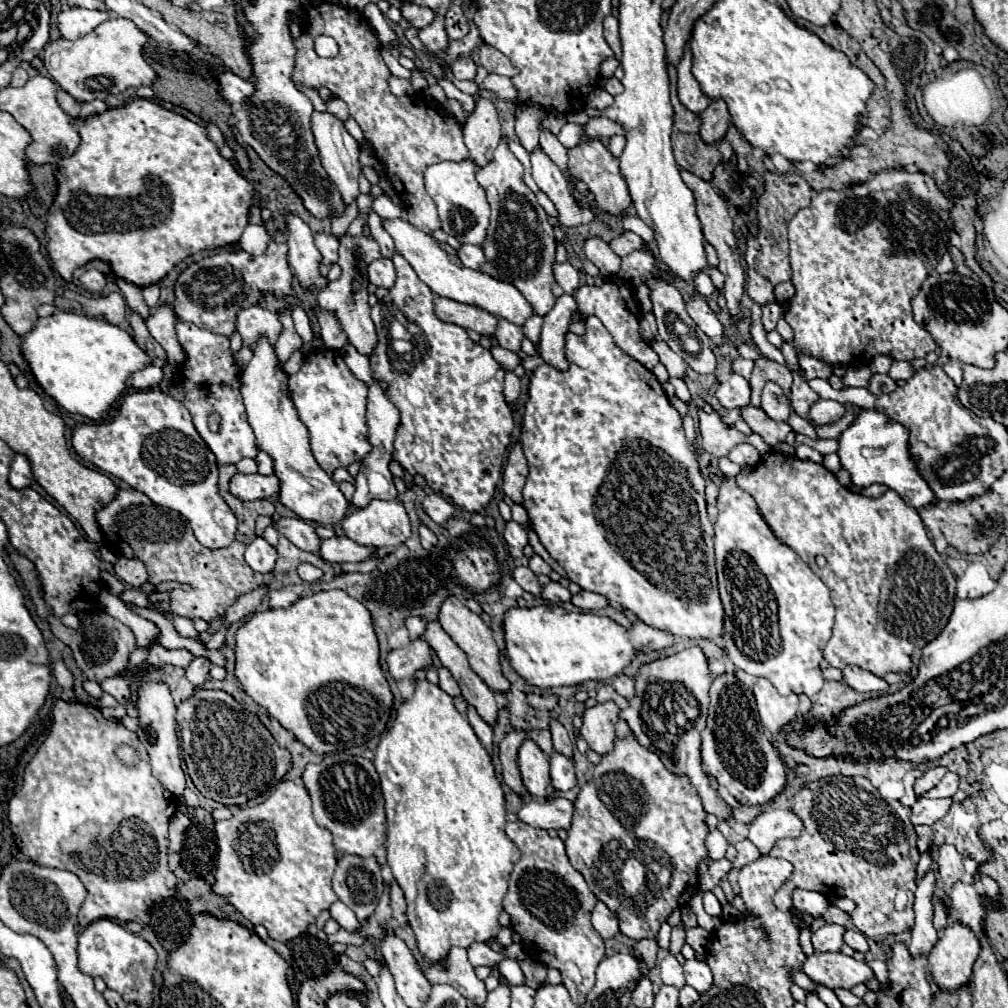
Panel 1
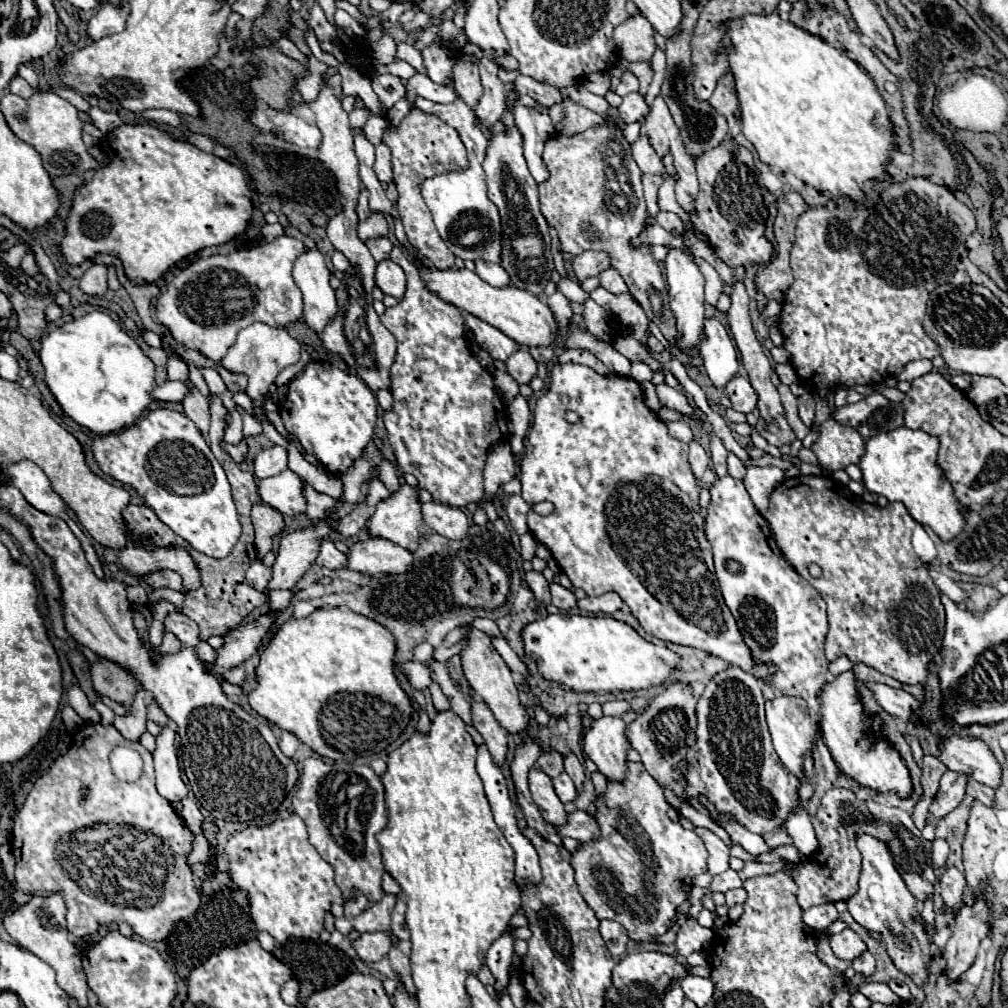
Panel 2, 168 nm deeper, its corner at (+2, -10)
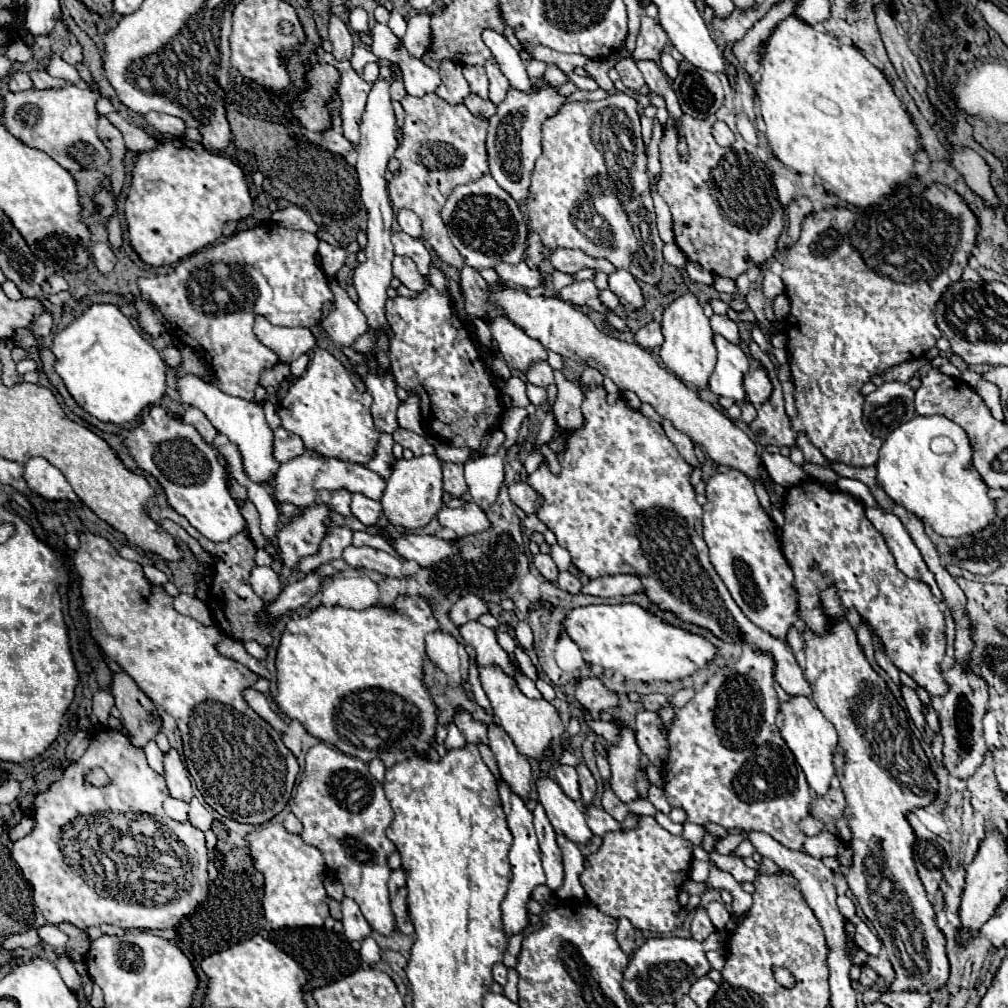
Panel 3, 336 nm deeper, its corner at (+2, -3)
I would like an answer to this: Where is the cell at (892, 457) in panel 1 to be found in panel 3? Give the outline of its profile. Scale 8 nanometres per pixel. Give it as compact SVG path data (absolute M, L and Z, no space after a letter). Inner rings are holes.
M916 415L886 437L876 465L878 483L896 503L930 523L938 535L972 535L988 527L996 515L996 505L988 495L990 487L970 463L972 453L966 431L954 421L944 415Z

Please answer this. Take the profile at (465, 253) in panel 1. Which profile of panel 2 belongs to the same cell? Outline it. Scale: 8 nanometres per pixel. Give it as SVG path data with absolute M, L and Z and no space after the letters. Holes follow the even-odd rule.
M478 260L478 262L474 262L474 264L476 264L476 274L478 274L484 282L488 282L488 284L492 284L492 286L508 286L508 274L506 274L506 270L504 270L500 264L482 262L482 260Z

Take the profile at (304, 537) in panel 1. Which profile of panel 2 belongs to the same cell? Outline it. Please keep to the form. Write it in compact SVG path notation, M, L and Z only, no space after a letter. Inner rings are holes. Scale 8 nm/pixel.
M322 542L322 546L318 548L318 558L316 558L318 566L326 566L326 568L344 568L346 564L346 556L342 552L338 552L334 548L332 542Z

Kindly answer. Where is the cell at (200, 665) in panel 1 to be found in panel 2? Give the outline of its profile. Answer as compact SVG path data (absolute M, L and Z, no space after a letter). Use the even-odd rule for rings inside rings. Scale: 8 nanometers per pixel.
M262 614L254 622L240 624L230 630L224 636L222 648L216 650L216 660L212 664L206 664L206 670L210 670L210 674L214 676L222 676L226 670L240 666L244 660L248 660L256 652L260 640L270 630L276 616L278 614Z

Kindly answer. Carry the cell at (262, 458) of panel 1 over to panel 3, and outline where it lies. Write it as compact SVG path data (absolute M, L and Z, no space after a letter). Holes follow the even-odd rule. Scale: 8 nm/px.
M278 427L274 431L274 457L280 463L286 463L298 455L302 455L306 451L302 439L290 431L286 431L284 427Z

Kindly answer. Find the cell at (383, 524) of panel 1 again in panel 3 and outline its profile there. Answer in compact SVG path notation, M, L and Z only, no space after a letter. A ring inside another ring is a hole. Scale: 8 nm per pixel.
M420 455L412 459L398 459L394 463L392 475L382 497L382 507L384 515L392 525L402 525L404 529L418 529L428 525L444 507L442 497L442 461L436 455Z

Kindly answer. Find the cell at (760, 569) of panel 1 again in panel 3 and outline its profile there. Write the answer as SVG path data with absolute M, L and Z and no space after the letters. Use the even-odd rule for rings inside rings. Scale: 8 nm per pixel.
M730 469L728 473L716 473L716 475L712 475L712 477L710 477L710 481L706 483L706 499L708 499L708 503L704 505L702 537L704 537L704 541L706 541L708 549L710 549L710 563L714 565L714 569L716 569L716 573L720 575L720 579L724 581L724 585L728 587L728 591L730 591L730 595L732 595L732 599L736 601L736 605L742 609L742 613L744 613L744 615L746 615L754 625L762 627L764 631L768 631L770 635L774 635L774 637L778 637L778 639L784 639L784 637L786 637L786 633L788 633L788 629L790 629L792 625L796 625L796 627L798 627L798 631L802 631L802 629L806 627L806 623L796 615L796 611L798 611L798 591L796 591L796 587L794 587L794 575L792 575L792 569L790 569L788 561L786 561L786 559L784 559L784 555L782 555L780 539L778 539L778 533L776 533L776 525L774 525L774 521L764 513L762 505L758 503L758 497L756 497L756 493L754 493L754 487L752 487L750 479L748 479L746 475L742 475L740 471L736 471L736 469Z

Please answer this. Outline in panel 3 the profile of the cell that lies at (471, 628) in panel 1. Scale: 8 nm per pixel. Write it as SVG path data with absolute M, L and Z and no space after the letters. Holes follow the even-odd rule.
M482 667L480 669L480 681L482 687L494 707L494 717L498 725L510 735L514 745L518 747L518 753L528 759L538 759L544 749L550 745L552 739L558 739L564 733L562 719L558 711L544 699L530 699L526 697L514 679L510 679L506 673L502 673L498 667Z

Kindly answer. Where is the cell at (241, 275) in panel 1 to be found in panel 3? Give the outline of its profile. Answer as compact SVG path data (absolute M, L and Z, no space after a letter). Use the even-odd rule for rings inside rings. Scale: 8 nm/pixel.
M268 223L264 227L254 227L240 231L220 245L210 245L188 259L180 261L176 269L168 275L140 277L138 287L144 301L150 301L158 307L164 319L170 323L172 333L176 333L186 345L200 347L202 357L206 359L216 387L228 395L236 395L252 401L254 389L258 387L260 373L278 365L278 355L258 341L254 335L254 319L258 315L266 317L272 325L318 325L324 315L324 305L332 301L330 283L326 273L316 263L318 237L308 231L296 231Z

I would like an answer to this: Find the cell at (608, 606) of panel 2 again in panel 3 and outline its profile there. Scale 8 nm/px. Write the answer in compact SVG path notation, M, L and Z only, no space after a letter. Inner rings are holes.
M608 575L602 579L590 579L588 585L582 587L582 593L596 597L620 597L642 591L642 583L636 575Z

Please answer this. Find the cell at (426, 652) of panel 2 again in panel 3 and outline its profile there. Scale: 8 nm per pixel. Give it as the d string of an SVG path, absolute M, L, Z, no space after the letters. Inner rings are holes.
M462 709L456 711L456 725L464 733L468 743L474 743L474 745L480 745L480 743L486 745L488 743L486 725L480 723L480 721L474 721L468 711L462 711Z

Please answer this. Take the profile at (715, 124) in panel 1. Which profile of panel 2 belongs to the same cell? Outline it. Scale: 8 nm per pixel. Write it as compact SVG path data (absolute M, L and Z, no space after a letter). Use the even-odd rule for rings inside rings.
M726 72L720 80L718 86L710 98L710 106L714 106L714 110L718 110L718 114L722 114L724 118L734 116L734 112L738 110L738 98L734 92L734 80L732 76Z

